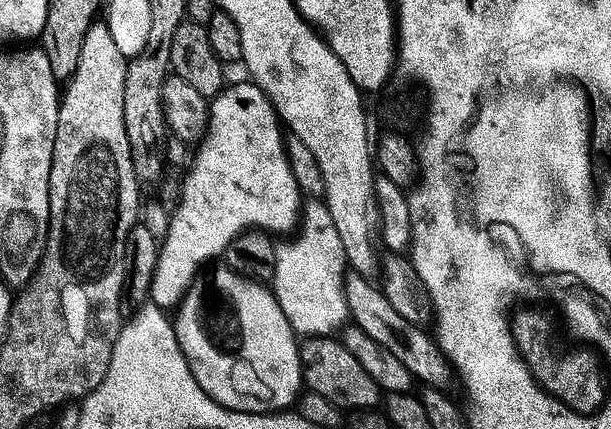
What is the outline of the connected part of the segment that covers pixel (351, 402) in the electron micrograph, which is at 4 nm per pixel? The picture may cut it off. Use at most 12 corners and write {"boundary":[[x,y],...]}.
{"boundary":[[334,336],[301,343],[309,393],[374,412],[384,392]]}

